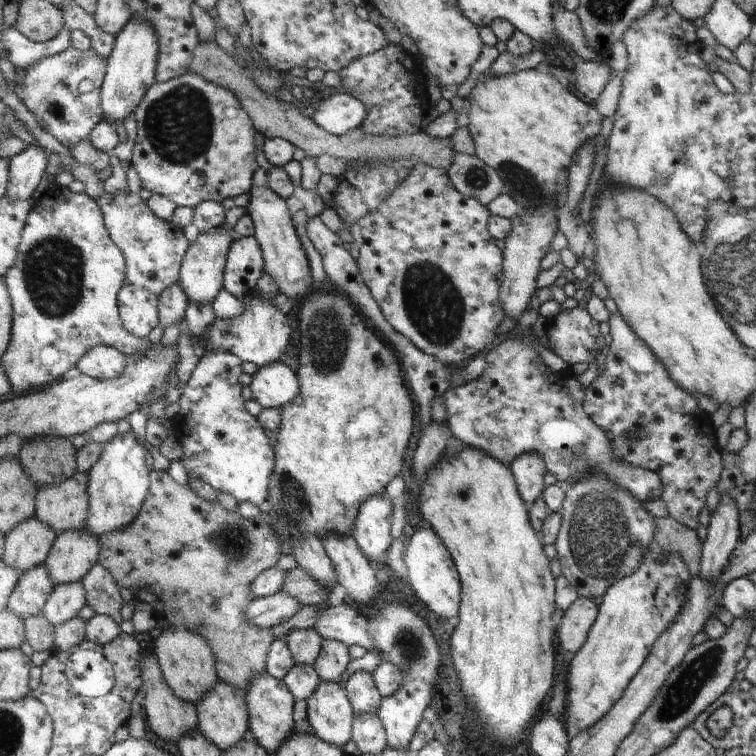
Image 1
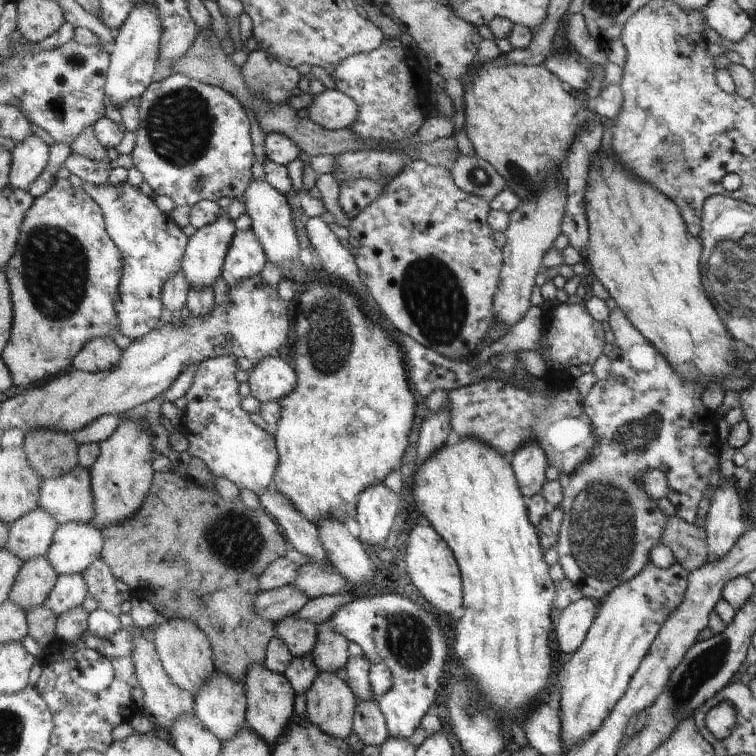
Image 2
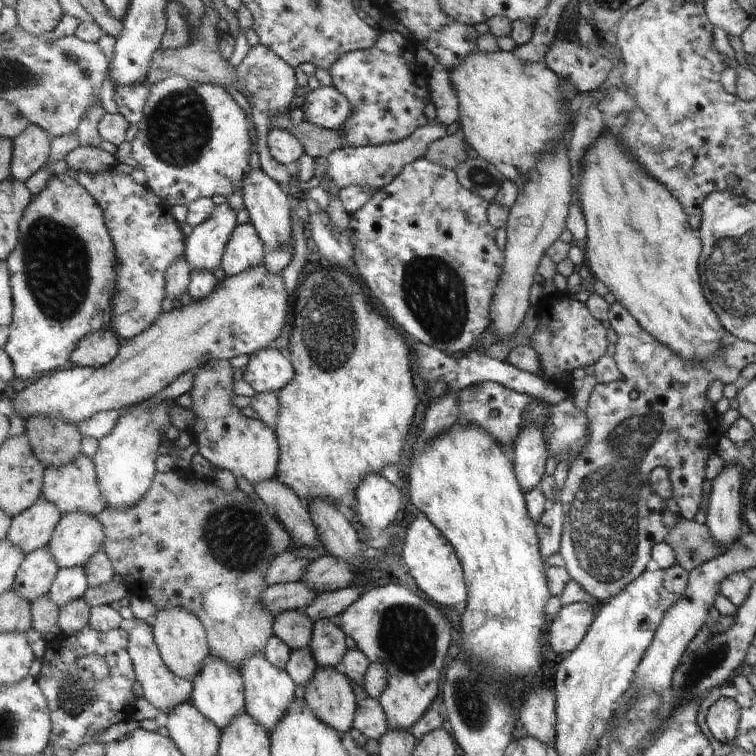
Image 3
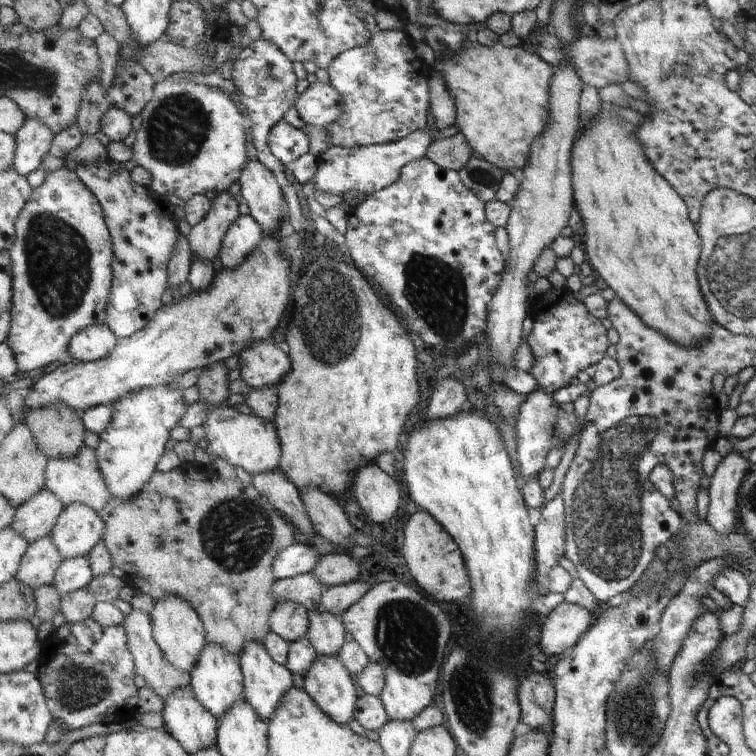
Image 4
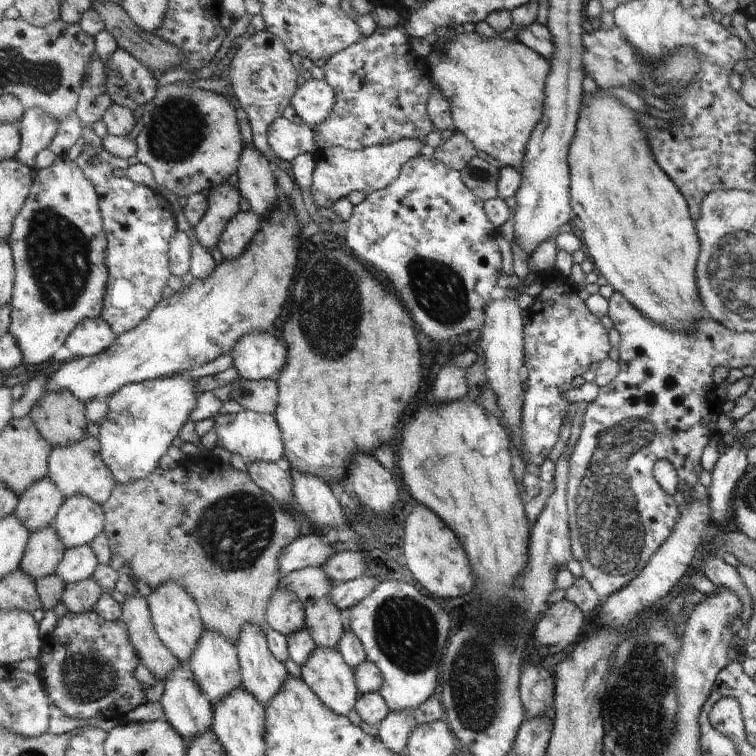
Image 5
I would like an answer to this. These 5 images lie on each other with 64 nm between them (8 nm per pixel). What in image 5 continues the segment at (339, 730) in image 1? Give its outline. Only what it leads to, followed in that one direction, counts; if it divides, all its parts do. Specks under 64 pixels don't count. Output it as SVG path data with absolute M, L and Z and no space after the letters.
M316 646L311 658L303 664L301 677L311 686L311 690L339 716L349 716L359 700L359 689L354 669L347 664L343 654L336 648Z

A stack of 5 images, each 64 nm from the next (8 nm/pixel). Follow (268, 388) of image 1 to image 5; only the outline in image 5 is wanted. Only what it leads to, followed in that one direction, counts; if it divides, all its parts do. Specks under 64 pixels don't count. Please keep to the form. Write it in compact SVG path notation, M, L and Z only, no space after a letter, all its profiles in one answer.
M255 330L239 338L230 356L239 378L247 380L277 379L287 364L287 350L279 343L276 331Z

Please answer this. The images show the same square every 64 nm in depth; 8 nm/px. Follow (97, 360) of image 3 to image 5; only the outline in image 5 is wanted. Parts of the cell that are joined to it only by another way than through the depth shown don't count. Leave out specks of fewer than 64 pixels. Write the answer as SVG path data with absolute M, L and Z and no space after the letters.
M102 317L89 318L77 324L74 332L67 338L66 347L73 354L83 358L97 356L105 352L111 344L115 344L118 334L114 328Z

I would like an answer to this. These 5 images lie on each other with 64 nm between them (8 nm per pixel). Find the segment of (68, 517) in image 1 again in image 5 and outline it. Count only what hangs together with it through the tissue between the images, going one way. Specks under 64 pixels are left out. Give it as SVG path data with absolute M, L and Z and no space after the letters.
M87 433L83 440L77 444L65 444L53 448L49 460L50 471L48 476L55 480L55 484L62 489L63 496L71 498L75 494L91 496L95 504L104 505L111 498L114 488L117 486L115 476L107 462L103 460L103 448L98 436L91 436Z

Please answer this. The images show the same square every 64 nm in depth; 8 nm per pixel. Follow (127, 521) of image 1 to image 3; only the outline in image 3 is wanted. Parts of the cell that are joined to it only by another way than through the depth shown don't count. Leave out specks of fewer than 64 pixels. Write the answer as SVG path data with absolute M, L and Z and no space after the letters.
M171 400L141 402L131 408L121 408L121 416L111 434L98 441L98 448L94 456L95 470L99 476L99 488L103 490L103 498L107 500L107 508L123 510L137 506L147 490L154 483L157 468L155 460L159 458L161 438L171 424L166 408L173 404Z

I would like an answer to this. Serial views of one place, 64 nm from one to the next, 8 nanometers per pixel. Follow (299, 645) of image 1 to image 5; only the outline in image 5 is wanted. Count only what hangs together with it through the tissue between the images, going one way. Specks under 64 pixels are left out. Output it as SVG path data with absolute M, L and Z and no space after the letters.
M279 584L267 608L267 622L268 626L287 637L291 632L303 630L306 628L306 608L303 600L299 600L295 592Z

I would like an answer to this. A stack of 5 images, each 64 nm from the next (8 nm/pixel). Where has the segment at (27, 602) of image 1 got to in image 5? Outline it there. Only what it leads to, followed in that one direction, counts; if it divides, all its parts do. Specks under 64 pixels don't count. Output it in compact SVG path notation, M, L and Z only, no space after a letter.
M54 524L37 530L30 534L30 542L22 560L23 572L27 572L27 576L35 581L56 574L65 552L66 545L59 532L55 532Z

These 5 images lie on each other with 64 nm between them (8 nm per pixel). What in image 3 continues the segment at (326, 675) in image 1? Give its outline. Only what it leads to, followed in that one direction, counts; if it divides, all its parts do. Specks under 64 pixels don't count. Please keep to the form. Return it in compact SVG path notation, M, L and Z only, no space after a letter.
M331 618L314 622L314 635L310 648L318 666L341 667L343 658L349 650L348 636L339 624Z

